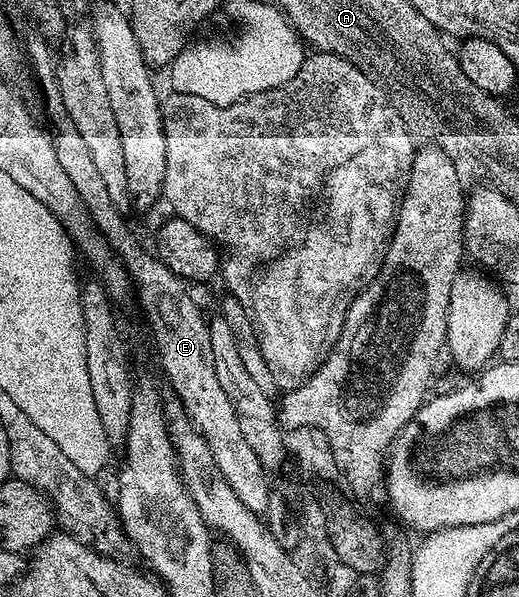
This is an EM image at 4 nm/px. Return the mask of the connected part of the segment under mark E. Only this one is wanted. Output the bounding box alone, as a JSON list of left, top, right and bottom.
[28,38,272,514]

